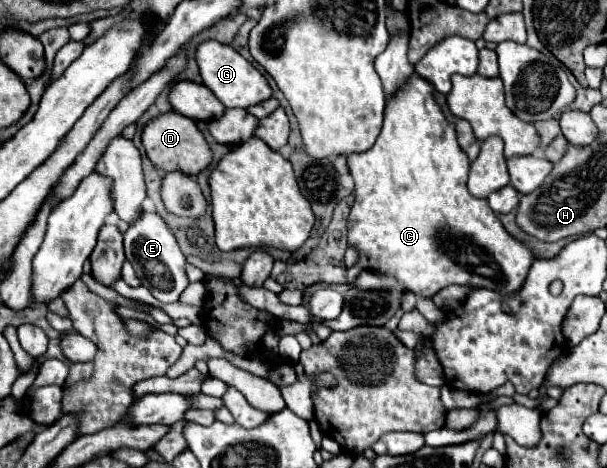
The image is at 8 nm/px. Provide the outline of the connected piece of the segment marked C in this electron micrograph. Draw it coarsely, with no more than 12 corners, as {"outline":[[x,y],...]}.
{"outline":[[414,74],[348,156],[348,270],[516,296],[538,256],[468,192]]}

